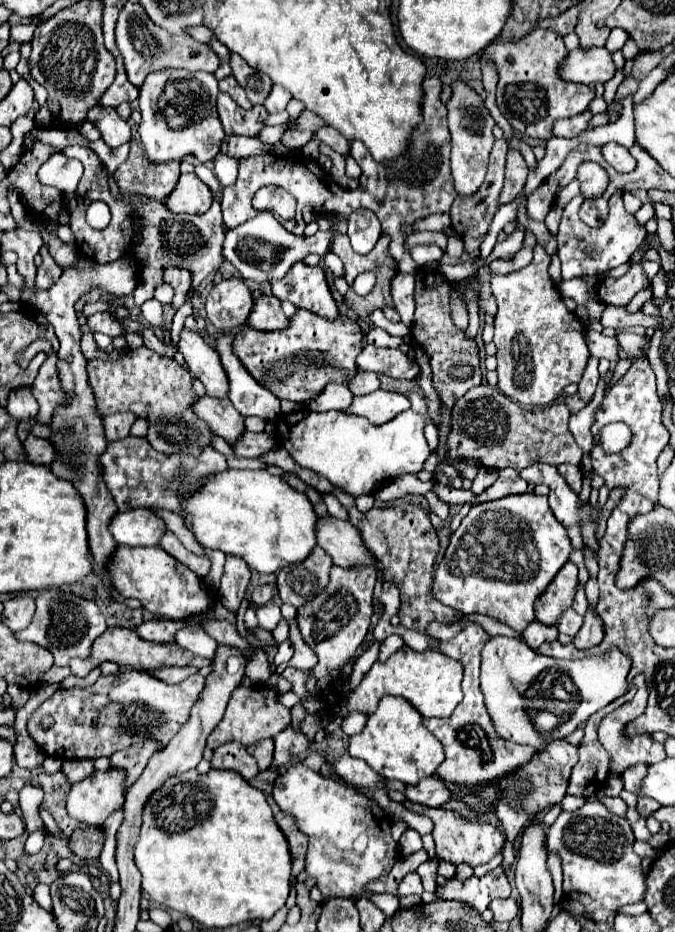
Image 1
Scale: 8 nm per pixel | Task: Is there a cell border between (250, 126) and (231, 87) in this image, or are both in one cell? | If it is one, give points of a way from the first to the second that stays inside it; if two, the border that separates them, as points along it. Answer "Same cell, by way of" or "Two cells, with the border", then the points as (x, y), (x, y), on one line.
Two cells, with the border (220, 92), (229, 94), (229, 96), (231, 96), (231, 98), (233, 98), (233, 100), (241, 108), (244, 108), (245, 110), (251, 110), (253, 106)

